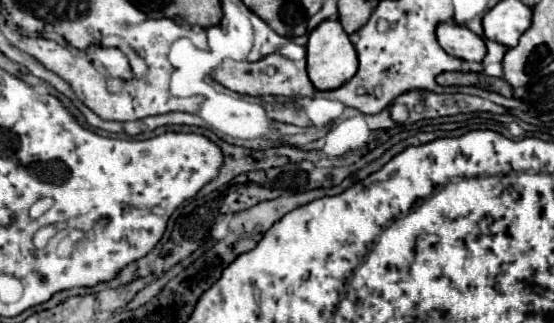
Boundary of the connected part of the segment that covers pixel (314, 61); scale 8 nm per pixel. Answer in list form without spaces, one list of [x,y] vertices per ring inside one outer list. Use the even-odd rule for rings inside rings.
[[[325,20],[309,34],[307,74],[317,90],[323,92],[323,90],[335,90],[335,88],[343,86],[349,78],[353,78],[353,74],[357,72],[357,66],[359,66],[359,62],[357,62],[355,46],[351,44],[351,40],[345,34],[339,20]]]

